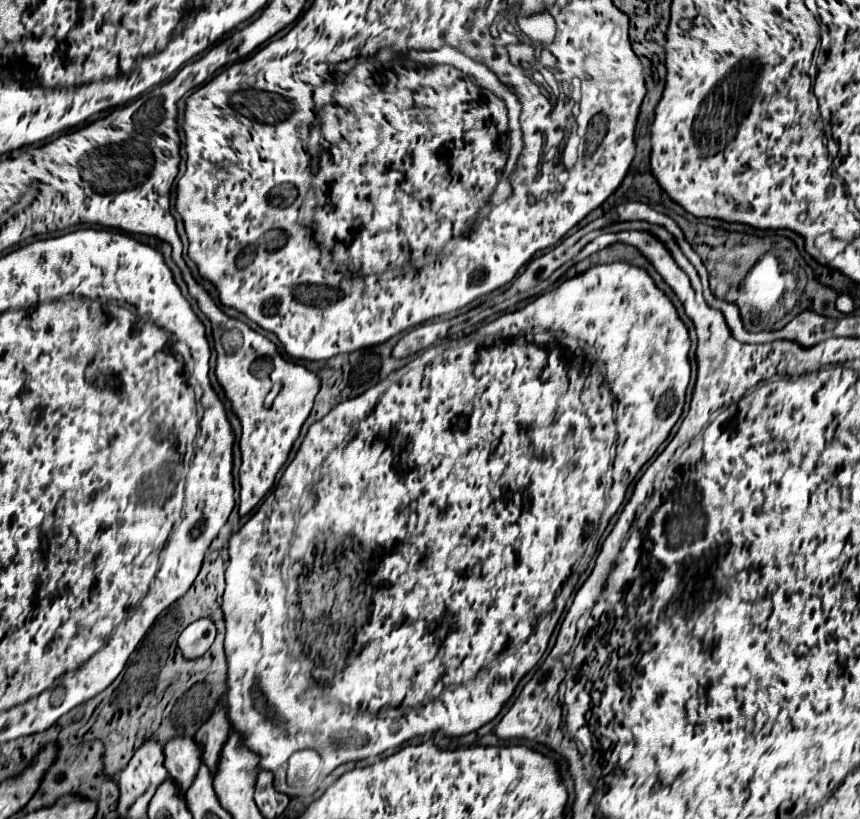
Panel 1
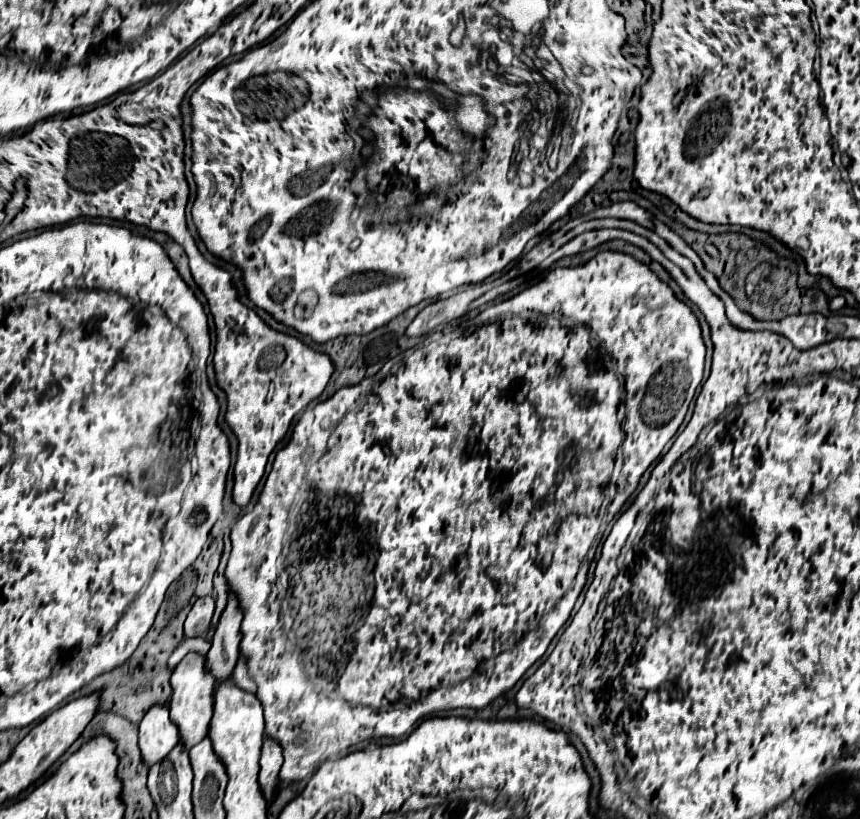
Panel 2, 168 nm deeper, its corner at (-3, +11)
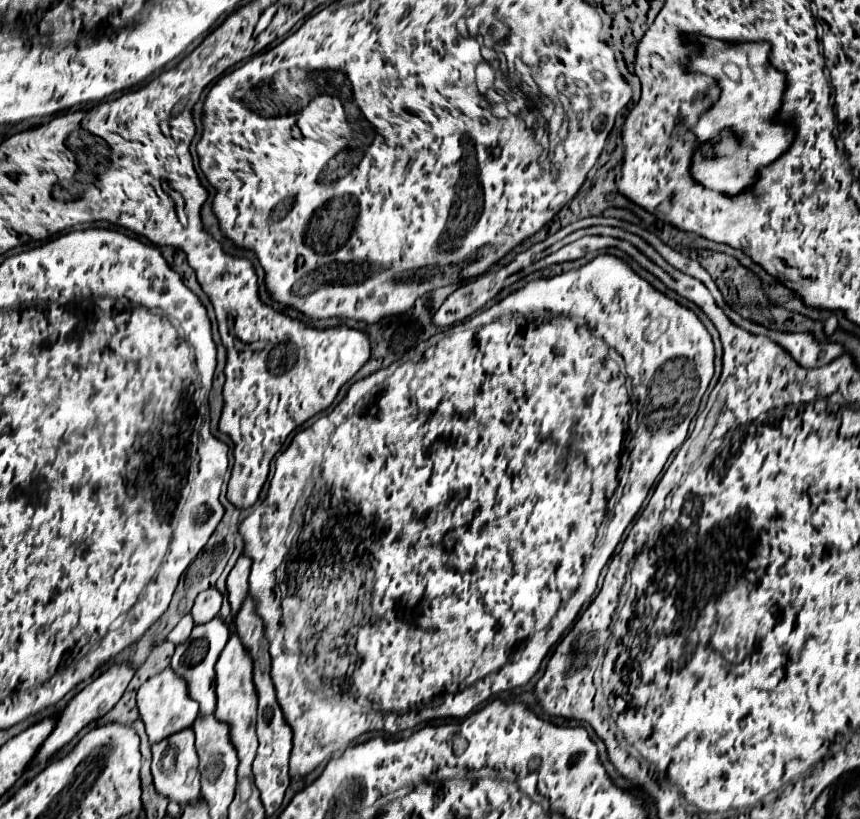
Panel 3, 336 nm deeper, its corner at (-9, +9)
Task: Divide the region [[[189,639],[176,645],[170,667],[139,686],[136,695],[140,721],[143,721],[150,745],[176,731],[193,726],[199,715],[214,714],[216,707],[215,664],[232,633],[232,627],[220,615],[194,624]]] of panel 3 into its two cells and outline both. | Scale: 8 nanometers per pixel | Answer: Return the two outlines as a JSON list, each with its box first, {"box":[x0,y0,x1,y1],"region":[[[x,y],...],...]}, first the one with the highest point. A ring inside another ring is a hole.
[{"box":[170,614,233,715],"region":[[[218,614],[212,617],[211,621],[194,624],[192,630],[187,641],[176,645],[171,658],[170,669],[173,669],[187,682],[189,696],[197,701],[200,707],[199,715],[210,715],[214,714],[217,701],[215,664],[233,629]]]},{"box":[136,667,200,745],"region":[[[170,667],[163,669],[139,686],[136,703],[150,745],[169,737],[176,731],[192,727],[200,710],[197,701],[189,696],[187,682]]]}]

